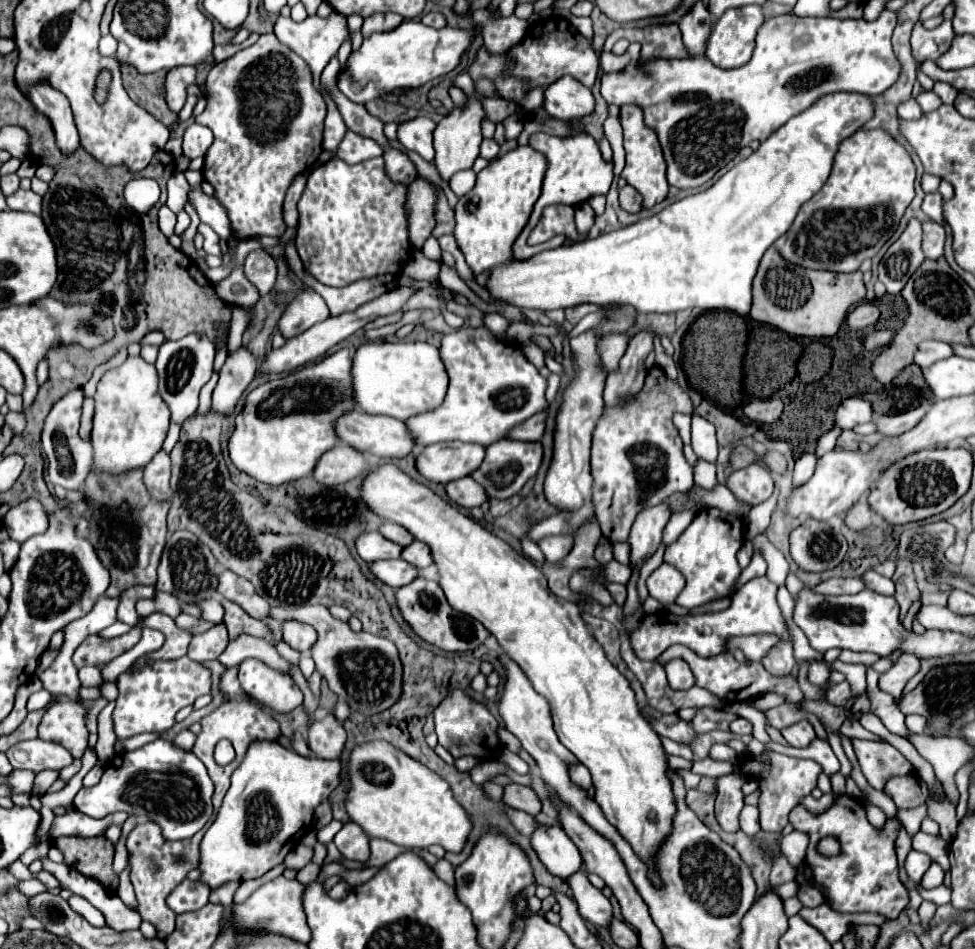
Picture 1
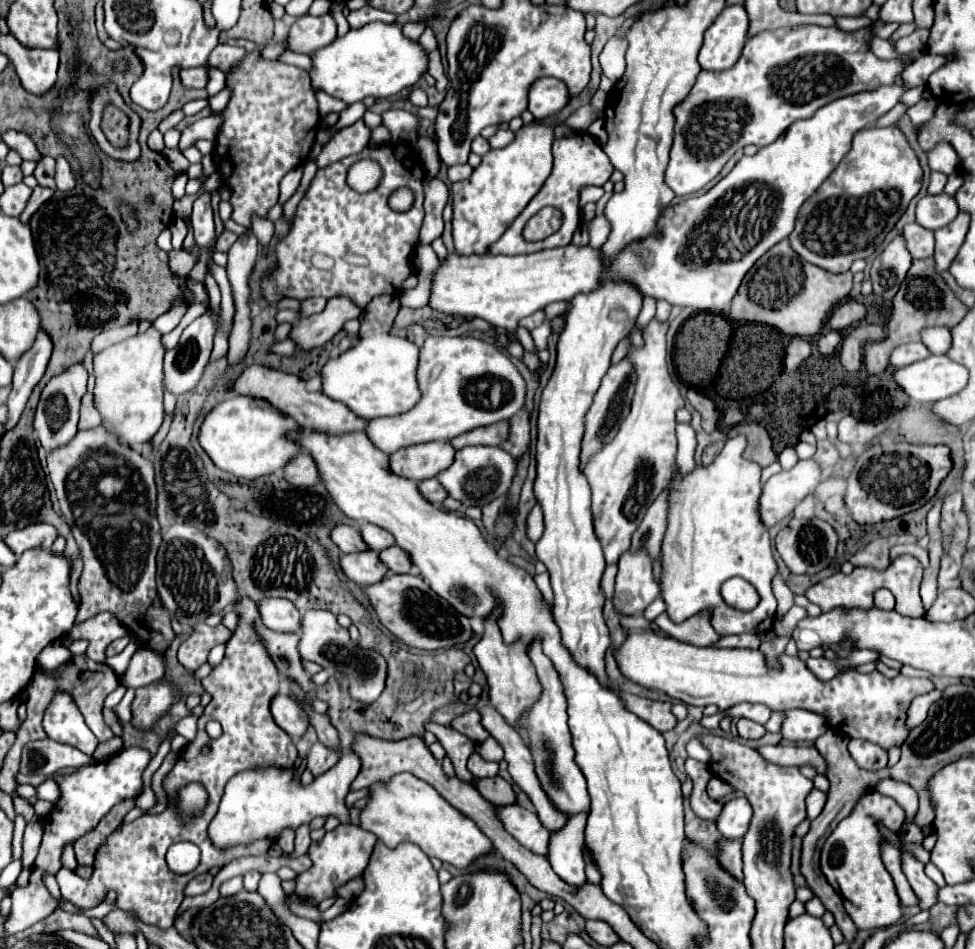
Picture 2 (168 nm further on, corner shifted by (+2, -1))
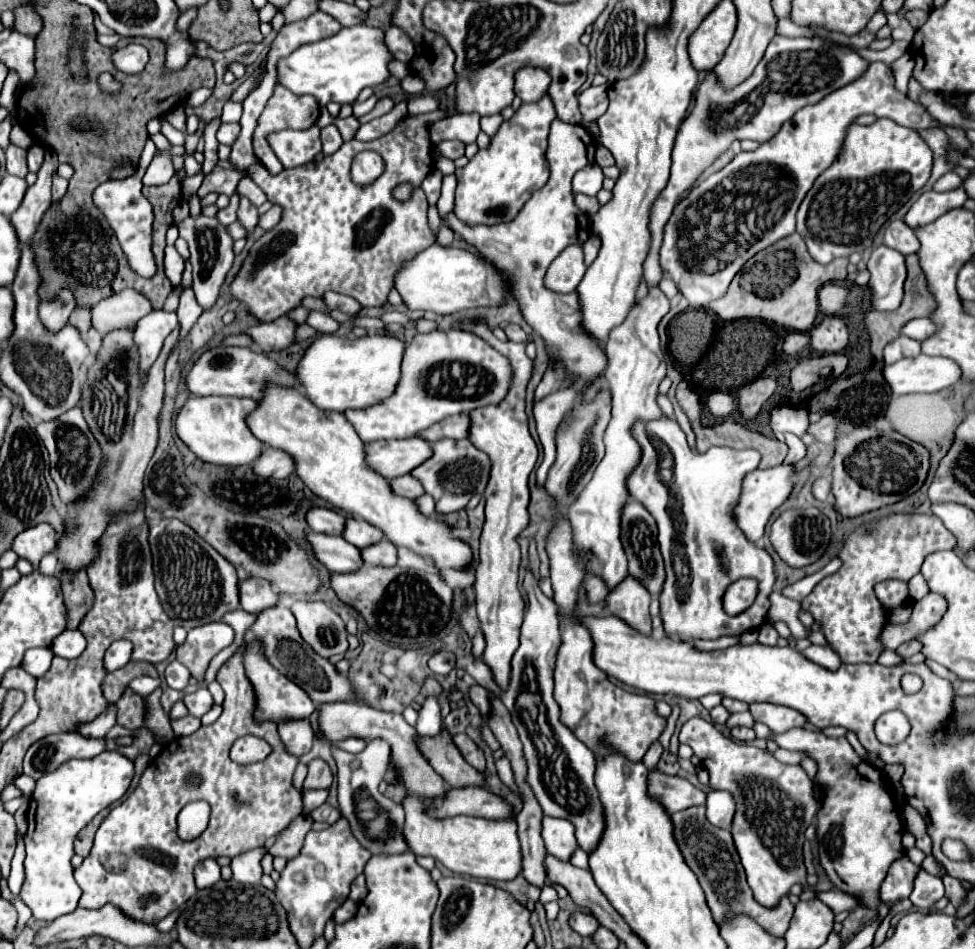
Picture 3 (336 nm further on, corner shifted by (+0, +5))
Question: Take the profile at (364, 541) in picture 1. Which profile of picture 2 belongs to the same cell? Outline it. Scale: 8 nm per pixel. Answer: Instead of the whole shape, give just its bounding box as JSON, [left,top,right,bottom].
[331,525,371,553]

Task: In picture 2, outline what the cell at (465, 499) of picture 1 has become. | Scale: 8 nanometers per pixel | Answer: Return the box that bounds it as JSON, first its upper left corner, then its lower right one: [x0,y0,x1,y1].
[419,477,449,505]

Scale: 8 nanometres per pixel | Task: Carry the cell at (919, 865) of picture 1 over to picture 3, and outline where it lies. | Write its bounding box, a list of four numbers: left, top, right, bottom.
[909,869,945,909]

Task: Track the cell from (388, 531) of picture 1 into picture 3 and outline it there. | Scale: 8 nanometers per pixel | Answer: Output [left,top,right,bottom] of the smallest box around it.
[343,517,383,549]

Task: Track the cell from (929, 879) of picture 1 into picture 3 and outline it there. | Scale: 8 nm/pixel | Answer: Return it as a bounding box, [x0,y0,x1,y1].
[921,855,945,877]

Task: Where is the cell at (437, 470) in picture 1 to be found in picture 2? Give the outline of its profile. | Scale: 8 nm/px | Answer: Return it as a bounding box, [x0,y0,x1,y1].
[391,441,455,481]

